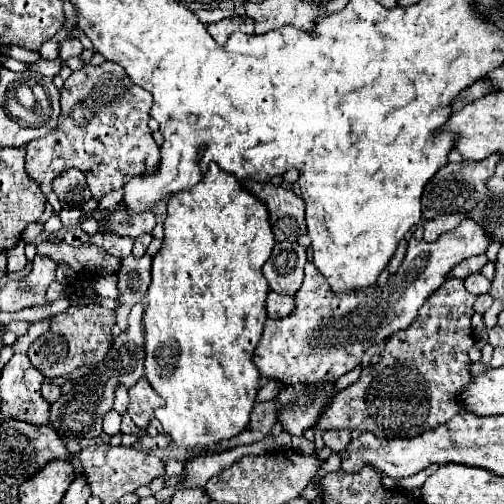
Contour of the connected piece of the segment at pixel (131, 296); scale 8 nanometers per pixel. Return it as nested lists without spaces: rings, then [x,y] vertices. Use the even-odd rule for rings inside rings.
[[[122,257],[120,267],[116,271],[116,285],[118,285],[118,307],[116,307],[116,323],[120,331],[126,331],[128,327],[128,313],[136,303],[146,301],[146,293],[150,287],[150,269],[152,269],[152,257]]]

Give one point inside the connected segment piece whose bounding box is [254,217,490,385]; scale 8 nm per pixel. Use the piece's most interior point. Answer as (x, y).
(326, 335)

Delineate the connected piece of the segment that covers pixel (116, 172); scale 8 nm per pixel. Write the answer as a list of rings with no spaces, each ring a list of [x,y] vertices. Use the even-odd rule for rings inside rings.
[[[104,61],[100,67],[84,65],[82,69],[74,71],[60,89],[60,103],[62,107],[72,107],[72,115],[62,113],[58,119],[58,125],[54,131],[50,131],[42,139],[30,141],[26,151],[26,173],[38,181],[40,185],[50,185],[64,169],[76,167],[86,175],[88,187],[92,191],[94,199],[102,199],[110,191],[122,189],[122,185],[140,173],[144,173],[150,167],[156,167],[160,161],[160,149],[152,139],[152,133],[148,129],[150,119],[150,107],[152,97],[148,91],[140,89],[132,83],[132,79],[126,75],[126,71],[118,63]]]

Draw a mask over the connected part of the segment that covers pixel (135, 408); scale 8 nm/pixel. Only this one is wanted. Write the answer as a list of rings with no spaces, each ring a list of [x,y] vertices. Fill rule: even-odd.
[[[140,377],[138,383],[128,391],[130,393],[130,405],[128,405],[128,415],[138,427],[148,427],[150,419],[154,417],[154,409],[162,403],[160,397],[150,389],[150,383]]]

